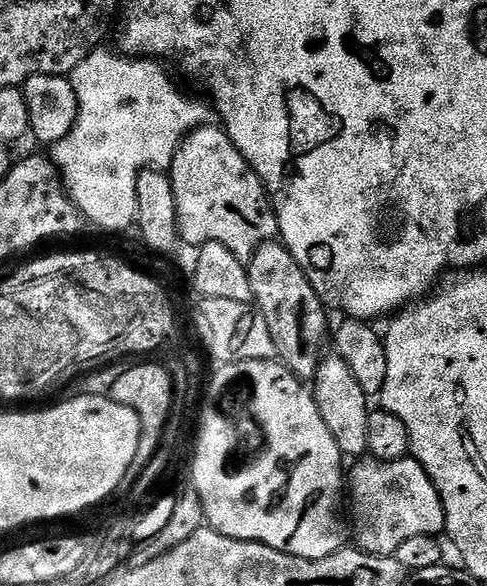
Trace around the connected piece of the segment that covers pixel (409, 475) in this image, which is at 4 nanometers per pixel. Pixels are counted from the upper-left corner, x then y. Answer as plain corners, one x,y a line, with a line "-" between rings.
367,459
363,462
364,465
355,473
359,498
355,501
353,537
359,540
356,541
358,548
375,557
389,557
397,547
401,547
401,543
405,543
405,539
434,538
435,533
444,532
447,516
443,501
418,461
404,459
380,464
374,459

